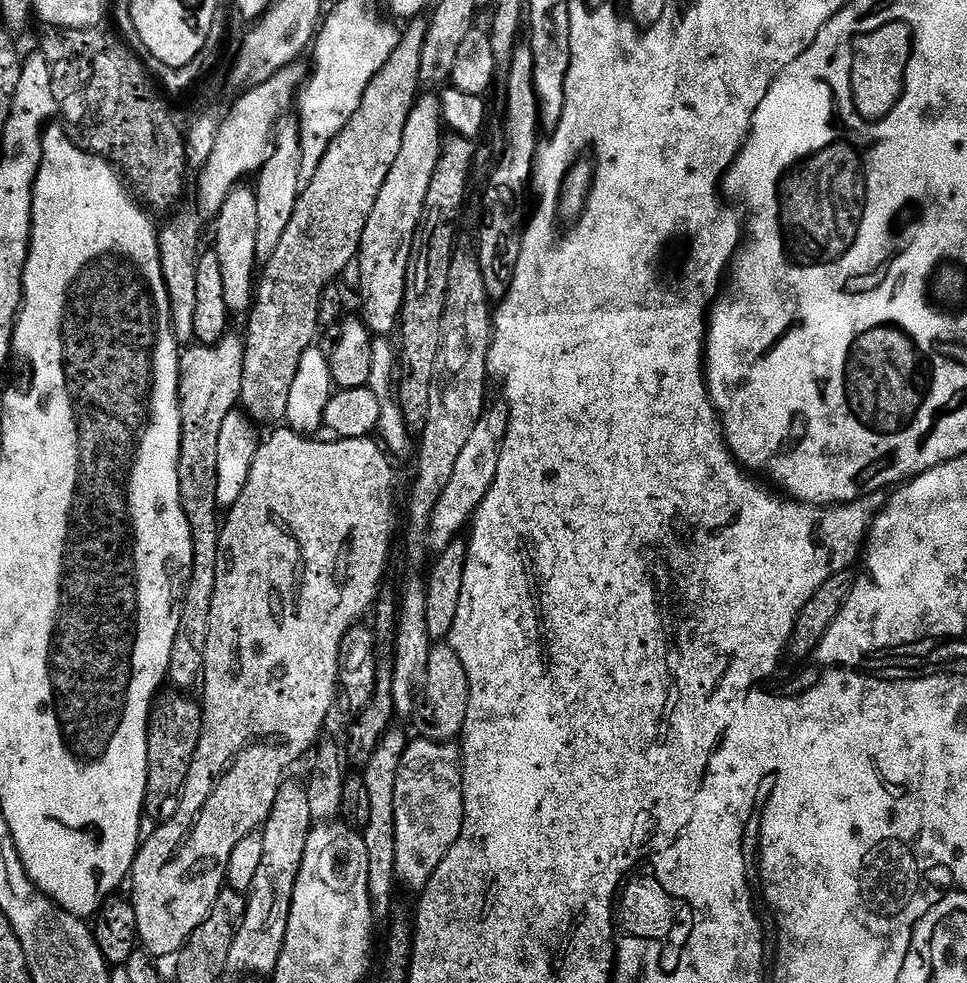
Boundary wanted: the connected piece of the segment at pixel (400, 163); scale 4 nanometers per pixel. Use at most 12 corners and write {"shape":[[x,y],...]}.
{"shape":[[421,95],[362,234],[368,331],[398,328],[410,249],[442,143]]}

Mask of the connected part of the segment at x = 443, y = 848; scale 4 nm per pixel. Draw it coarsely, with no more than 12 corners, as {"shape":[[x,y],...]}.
{"shape":[[413,739],[394,786],[397,879],[421,891],[464,825],[462,752]]}

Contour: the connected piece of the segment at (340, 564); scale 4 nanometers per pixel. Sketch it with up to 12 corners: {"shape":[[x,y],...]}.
{"shape":[[375,439],[259,445],[214,553],[180,809],[130,899],[175,957],[338,700],[392,552]]}

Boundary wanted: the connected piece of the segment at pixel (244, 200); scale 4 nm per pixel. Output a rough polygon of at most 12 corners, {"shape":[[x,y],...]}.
{"shape":[[238,186],[214,217],[229,313],[247,313],[258,276],[258,202]]}

